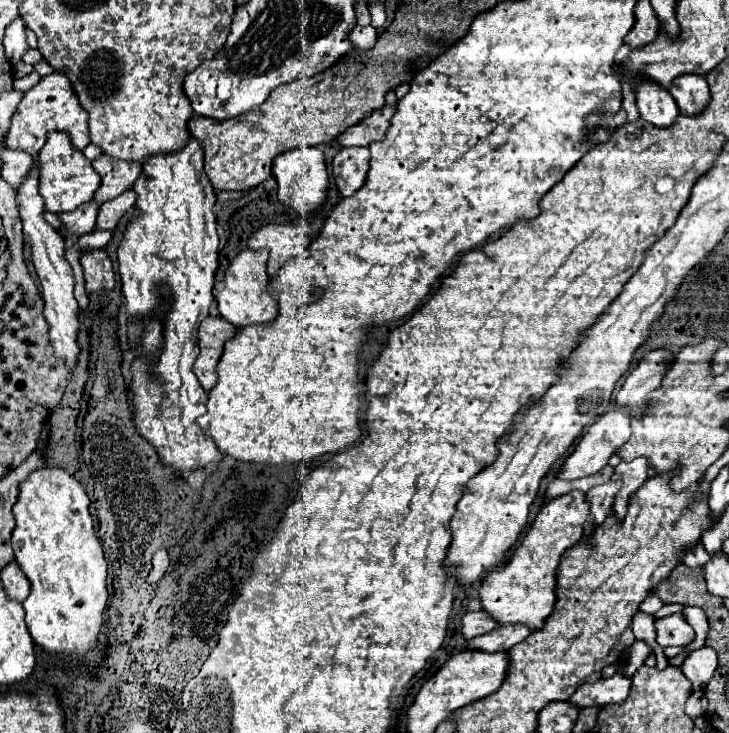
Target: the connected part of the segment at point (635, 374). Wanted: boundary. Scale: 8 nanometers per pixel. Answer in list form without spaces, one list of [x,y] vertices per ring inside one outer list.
[[[671,349],[649,351],[621,385],[615,397],[617,405],[629,405],[632,416],[642,415],[645,412],[642,410],[646,405],[645,399],[651,395],[651,391],[657,391],[661,387],[663,375],[667,375],[667,369],[673,363],[673,359],[675,353]]]

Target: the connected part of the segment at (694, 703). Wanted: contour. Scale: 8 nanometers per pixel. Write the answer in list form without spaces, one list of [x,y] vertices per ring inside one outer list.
[[[694,693],[689,697],[685,705],[685,713],[690,717],[700,717],[705,714],[708,707],[708,700],[703,693]]]

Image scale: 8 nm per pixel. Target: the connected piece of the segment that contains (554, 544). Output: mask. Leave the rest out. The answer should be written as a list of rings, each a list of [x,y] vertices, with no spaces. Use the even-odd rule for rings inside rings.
[[[571,491],[567,495],[545,501],[529,527],[525,539],[515,547],[511,559],[497,571],[489,573],[479,589],[483,609],[491,613],[499,625],[525,623],[539,629],[555,607],[555,575],[565,549],[583,537],[583,525],[589,519],[589,503],[585,493]]]

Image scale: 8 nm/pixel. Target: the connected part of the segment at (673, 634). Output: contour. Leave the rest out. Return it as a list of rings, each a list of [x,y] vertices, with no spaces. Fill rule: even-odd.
[[[673,613],[655,621],[657,643],[661,647],[669,645],[689,645],[695,639],[693,627],[687,623],[683,613]]]

